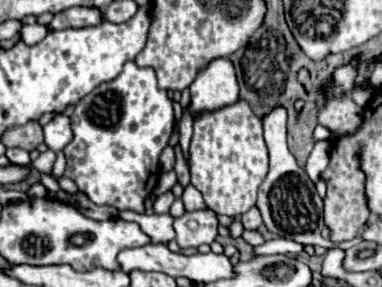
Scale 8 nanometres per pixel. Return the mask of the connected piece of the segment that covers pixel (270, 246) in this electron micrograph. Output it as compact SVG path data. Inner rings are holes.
M277 237L266 241L260 246L254 248L257 256L274 255L274 254L293 254L297 255L304 251L304 245L290 240L290 238Z

